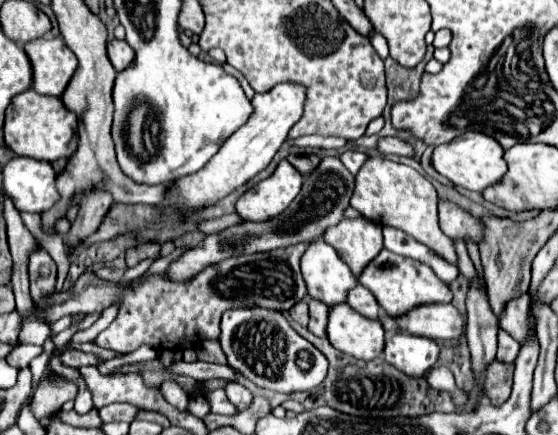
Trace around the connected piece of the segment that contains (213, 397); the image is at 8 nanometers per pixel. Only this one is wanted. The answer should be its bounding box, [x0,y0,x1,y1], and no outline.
[204,388,238,416]

